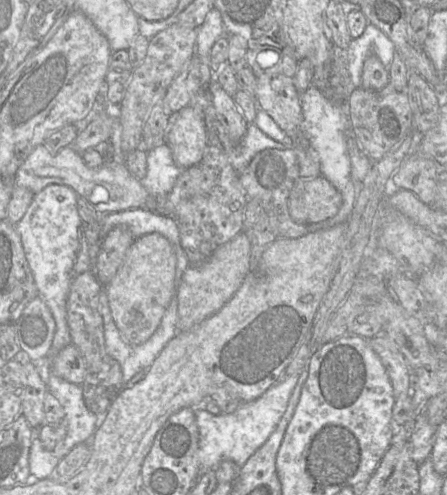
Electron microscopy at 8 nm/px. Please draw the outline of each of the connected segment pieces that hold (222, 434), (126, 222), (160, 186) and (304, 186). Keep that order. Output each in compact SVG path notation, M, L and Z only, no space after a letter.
M292 375L280 379L271 386L265 393L250 402L242 402L232 413L221 413L213 415L205 410L194 409L196 424L199 433L199 473L200 478L205 472L214 470L224 460L231 460L239 467L242 467L247 460L258 450L269 438L278 422L280 421L298 381L298 375Z
M134 208L100 216L100 243L107 233L117 226L126 227L135 239L156 232L169 240L176 254L175 290L177 302L174 310L178 312L178 287L184 272L190 266L190 262L181 246L179 226L176 220L146 208Z
M167 144L158 145L147 151L147 173L141 185L152 198L165 198L173 188L180 172Z
M323 175L300 178L289 195L289 214L299 224L312 225L334 217L342 196Z

